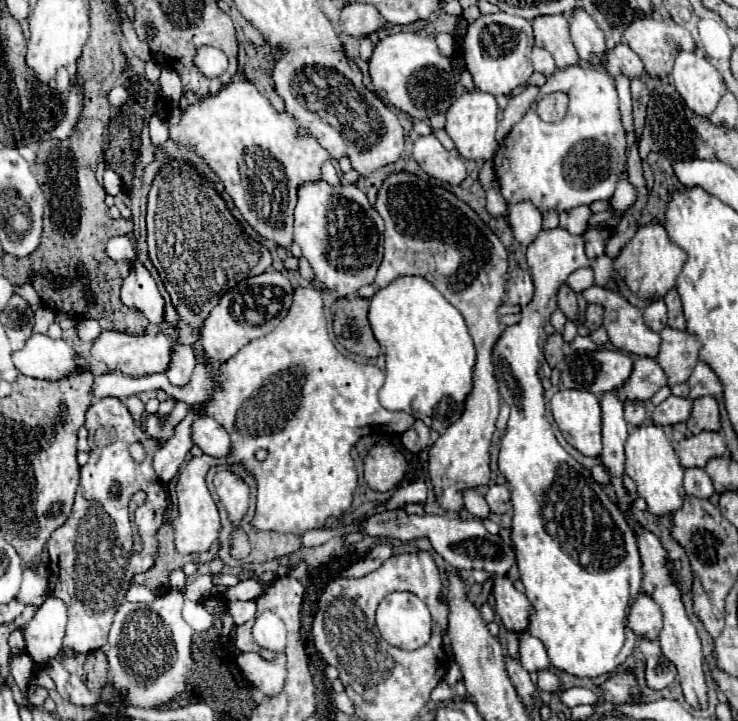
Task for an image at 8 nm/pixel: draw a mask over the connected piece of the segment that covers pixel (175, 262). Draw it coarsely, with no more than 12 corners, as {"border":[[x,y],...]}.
{"border":[[183,162],[147,202],[147,246],[193,344],[269,250]]}

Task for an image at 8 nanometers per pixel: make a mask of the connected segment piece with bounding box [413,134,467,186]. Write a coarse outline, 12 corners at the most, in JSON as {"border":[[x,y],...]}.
{"border":[[433,134],[415,140],[413,158],[429,176],[451,186],[465,164]]}

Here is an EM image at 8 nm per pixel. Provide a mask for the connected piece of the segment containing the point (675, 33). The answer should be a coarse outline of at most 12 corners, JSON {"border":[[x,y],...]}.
{"border":[[637,18],[623,42],[649,78],[667,78],[693,36],[675,22]]}

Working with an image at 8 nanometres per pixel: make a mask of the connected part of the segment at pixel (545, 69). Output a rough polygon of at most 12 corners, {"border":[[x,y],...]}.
{"border":[[545,48],[531,52],[535,72],[551,76],[557,68]]}

